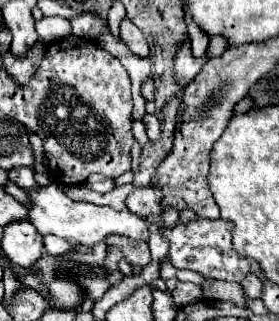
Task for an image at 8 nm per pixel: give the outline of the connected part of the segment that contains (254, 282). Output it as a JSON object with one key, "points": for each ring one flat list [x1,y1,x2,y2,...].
{"points":[[250,275,246,281,242,281,240,283,244,289,246,289,246,295,250,297,250,299,260,299,260,295,262,295,262,281,256,277,256,275]]}

